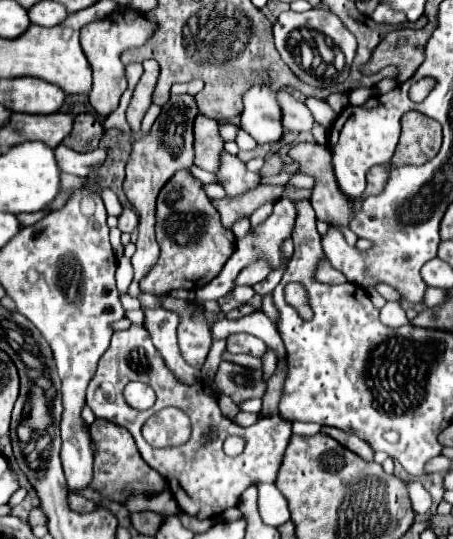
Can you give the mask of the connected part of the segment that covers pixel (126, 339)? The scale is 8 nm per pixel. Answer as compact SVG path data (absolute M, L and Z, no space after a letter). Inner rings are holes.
M131 325L125 331L117 331L111 337L109 349L101 355L101 361L97 365L97 371L93 379L89 381L87 389L87 405L93 409L93 413L101 419L109 419L113 423L119 423L125 427L137 447L141 457L159 471L177 499L181 511L187 515L193 515L197 519L211 519L215 515L221 515L225 509L231 509L239 503L241 493L245 487L255 485L255 481L274 483L285 453L285 447L291 437L291 423L285 421L279 415L261 417L255 425L243 429L235 425L231 419L221 415L221 409L215 399L207 397L201 385L183 385L175 379L175 375L165 367L165 361L161 361L161 355L157 355L157 349L151 343L151 337L143 325ZM131 381L141 381L151 385L157 391L157 401L147 411L137 411L129 407L123 399L123 389ZM175 405L183 409L191 423L193 423L193 437L189 443L181 447L167 447L167 449L153 449L143 437L141 427L145 419L167 407ZM229 435L239 435L245 439L245 449L237 457L229 457L223 453L223 441Z

